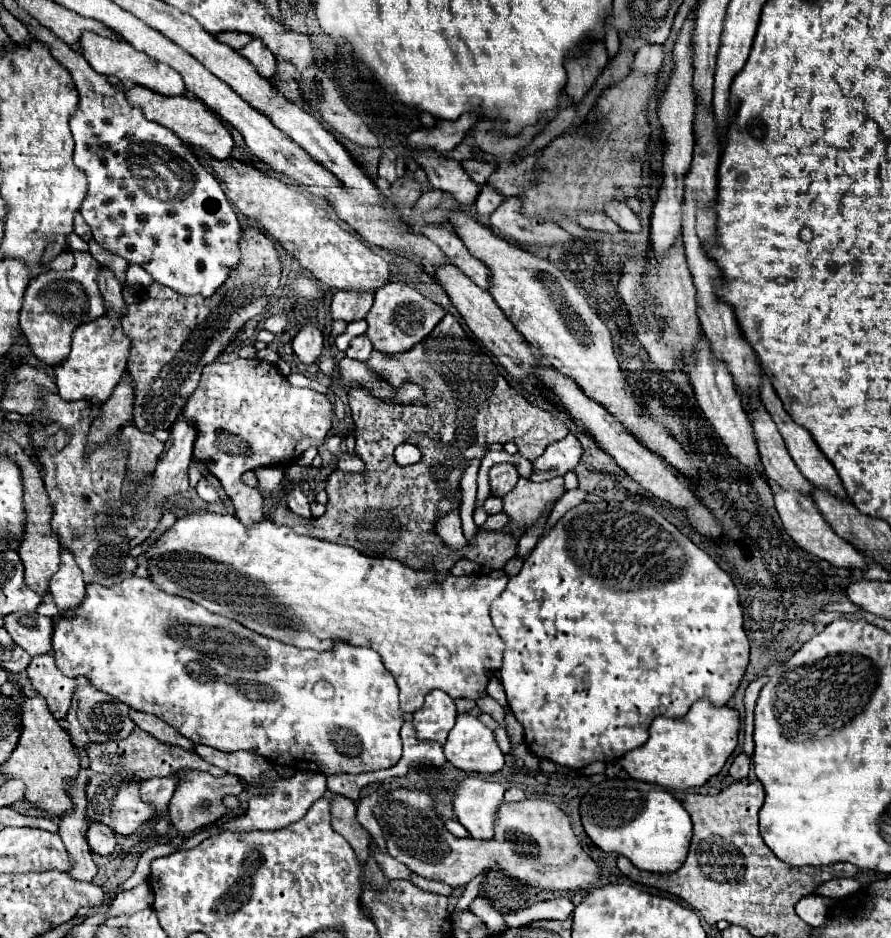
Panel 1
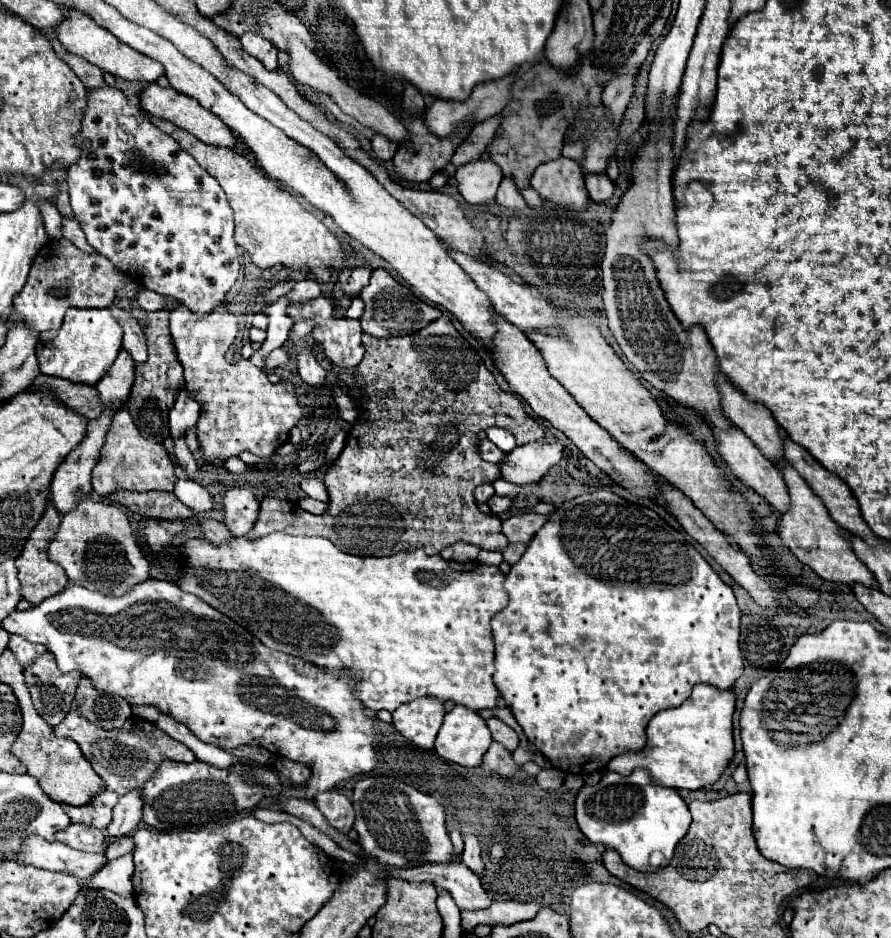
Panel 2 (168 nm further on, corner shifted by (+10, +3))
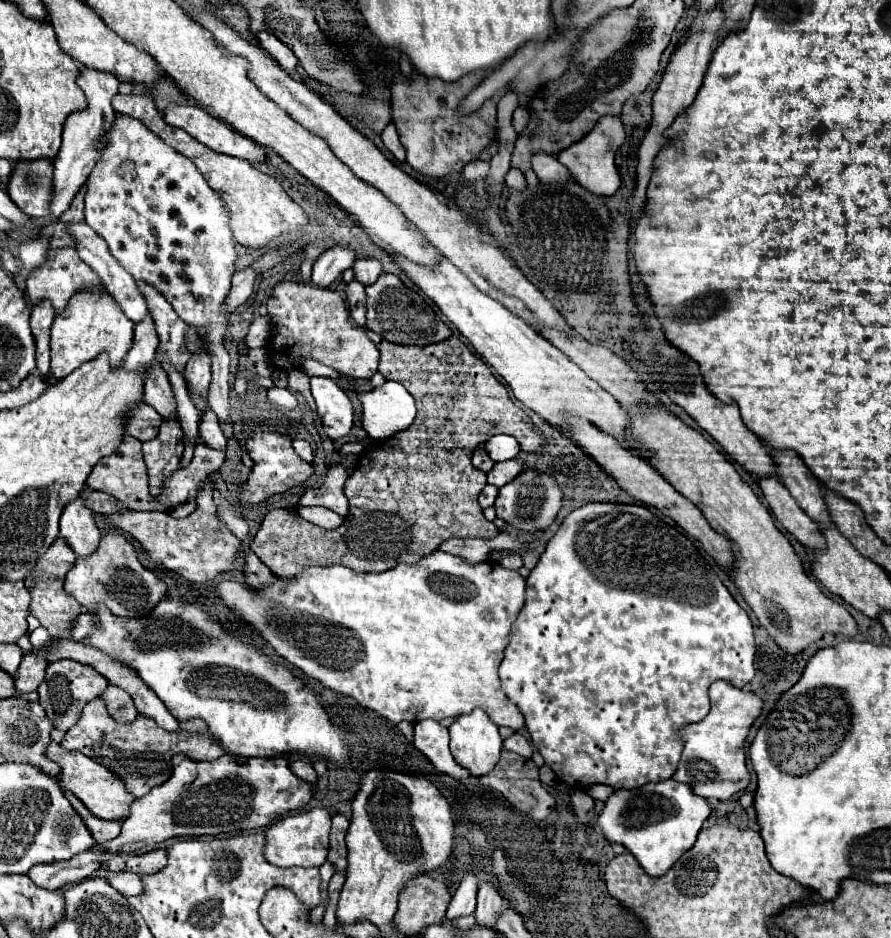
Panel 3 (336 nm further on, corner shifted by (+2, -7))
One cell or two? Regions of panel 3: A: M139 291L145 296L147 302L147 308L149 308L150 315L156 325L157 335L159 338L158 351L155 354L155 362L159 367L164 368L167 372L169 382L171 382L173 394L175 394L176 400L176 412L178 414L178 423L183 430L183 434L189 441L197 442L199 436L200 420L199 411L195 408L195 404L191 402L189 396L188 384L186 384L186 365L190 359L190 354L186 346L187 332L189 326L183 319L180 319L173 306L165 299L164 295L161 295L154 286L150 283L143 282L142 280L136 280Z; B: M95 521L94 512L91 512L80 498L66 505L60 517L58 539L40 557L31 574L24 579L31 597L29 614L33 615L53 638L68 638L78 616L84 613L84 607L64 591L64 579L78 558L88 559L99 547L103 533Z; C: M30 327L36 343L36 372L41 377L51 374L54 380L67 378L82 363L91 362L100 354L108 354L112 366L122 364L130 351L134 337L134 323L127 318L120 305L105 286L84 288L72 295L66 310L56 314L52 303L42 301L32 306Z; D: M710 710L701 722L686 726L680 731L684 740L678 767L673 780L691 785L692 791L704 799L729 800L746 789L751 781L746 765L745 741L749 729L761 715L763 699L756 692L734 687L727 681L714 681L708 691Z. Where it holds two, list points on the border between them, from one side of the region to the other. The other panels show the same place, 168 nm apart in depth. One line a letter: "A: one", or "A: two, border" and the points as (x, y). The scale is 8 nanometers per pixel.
A: two, border (164, 367), (168, 363), (184, 378)
B: two, border (58, 538), (72, 550), (77, 558)
C: two, border (56, 314), (52, 320), (49, 335), (50, 373)
D: one

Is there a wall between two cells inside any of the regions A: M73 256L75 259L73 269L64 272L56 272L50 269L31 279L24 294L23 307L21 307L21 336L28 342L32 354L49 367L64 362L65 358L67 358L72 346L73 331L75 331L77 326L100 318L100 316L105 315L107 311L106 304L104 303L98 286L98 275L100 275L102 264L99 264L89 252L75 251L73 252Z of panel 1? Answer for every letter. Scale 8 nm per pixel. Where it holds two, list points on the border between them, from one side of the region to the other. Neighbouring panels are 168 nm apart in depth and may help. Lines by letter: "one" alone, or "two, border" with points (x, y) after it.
A: one

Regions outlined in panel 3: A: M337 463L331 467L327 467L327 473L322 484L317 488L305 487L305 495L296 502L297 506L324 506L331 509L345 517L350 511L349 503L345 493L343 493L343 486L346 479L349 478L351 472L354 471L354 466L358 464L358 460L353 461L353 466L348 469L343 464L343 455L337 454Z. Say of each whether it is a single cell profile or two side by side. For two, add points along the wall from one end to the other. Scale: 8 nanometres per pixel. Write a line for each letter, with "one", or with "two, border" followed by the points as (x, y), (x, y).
A: one

